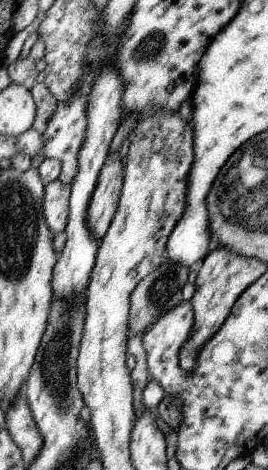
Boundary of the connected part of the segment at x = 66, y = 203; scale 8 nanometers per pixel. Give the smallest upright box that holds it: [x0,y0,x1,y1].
[44,179,72,233]

